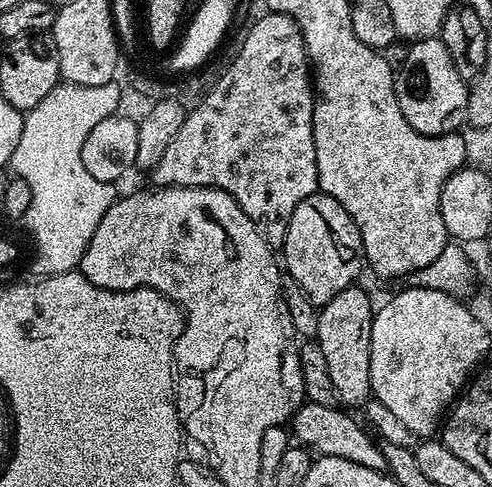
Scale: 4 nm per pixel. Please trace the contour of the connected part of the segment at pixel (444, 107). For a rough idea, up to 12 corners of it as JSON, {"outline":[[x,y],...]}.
{"outline":[[440,37],[409,46],[393,87],[415,132],[462,129],[469,86]]}

